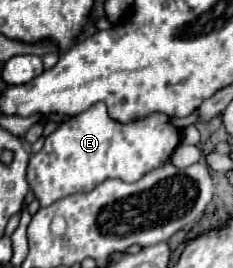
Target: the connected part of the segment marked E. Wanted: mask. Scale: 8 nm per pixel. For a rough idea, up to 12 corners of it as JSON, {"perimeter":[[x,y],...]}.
{"perimeter":[[106,104],[64,120],[28,162],[50,206],[136,182],[182,142],[166,114],[122,124]]}

